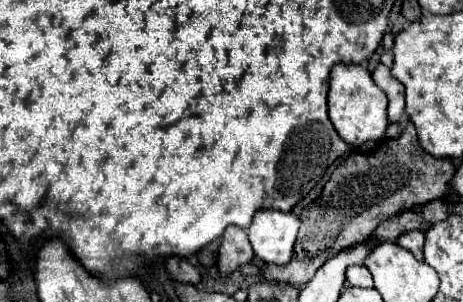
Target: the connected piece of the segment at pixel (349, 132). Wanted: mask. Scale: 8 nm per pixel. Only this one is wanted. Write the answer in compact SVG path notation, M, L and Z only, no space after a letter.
M336 64L330 74L330 92L328 92L328 114L342 140L348 142L352 150L360 150L368 140L380 140L386 136L388 116L386 116L386 98L380 88L376 88L370 72L362 66Z

